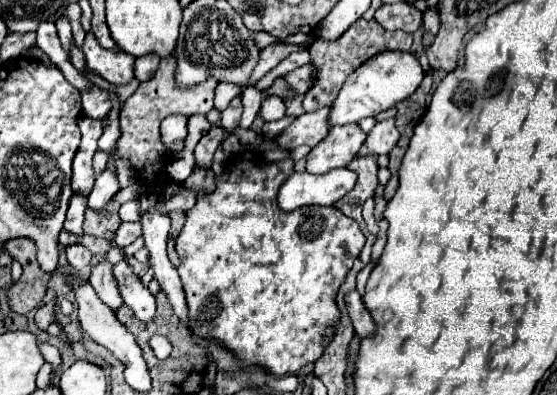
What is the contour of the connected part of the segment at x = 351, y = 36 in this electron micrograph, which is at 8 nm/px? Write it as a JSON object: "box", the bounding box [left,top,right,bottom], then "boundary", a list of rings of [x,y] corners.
{"box":[302,20,412,112],"boundary":[[[356,20],[340,38],[336,40],[324,40],[318,38],[312,42],[312,46],[308,48],[310,52],[310,66],[314,68],[314,84],[312,88],[304,94],[302,100],[302,108],[306,112],[314,112],[318,108],[330,106],[334,102],[334,98],[338,96],[342,84],[346,82],[346,78],[360,66],[364,64],[368,58],[386,52],[386,50],[402,50],[408,52],[412,46],[412,34],[396,30],[396,32],[388,32],[386,28],[382,28],[376,20]]]}

